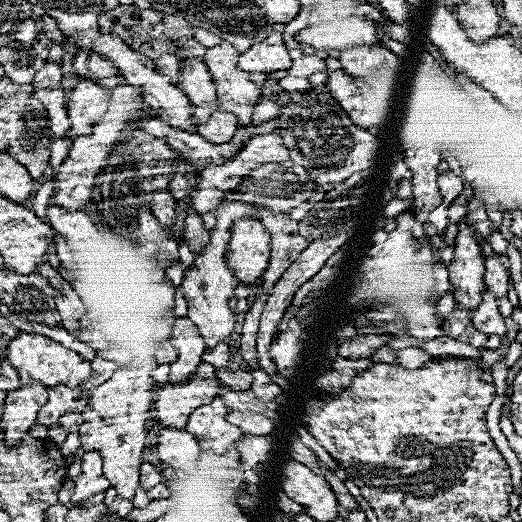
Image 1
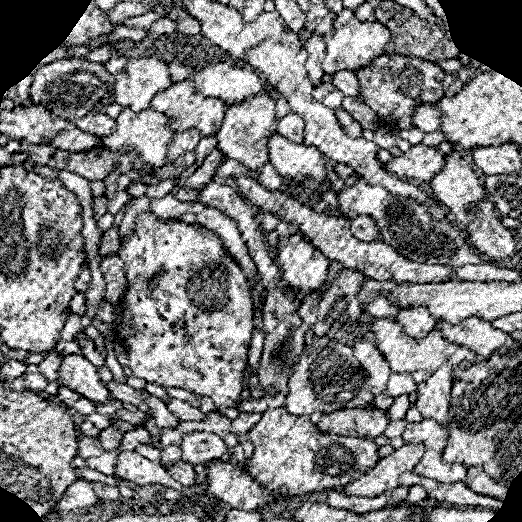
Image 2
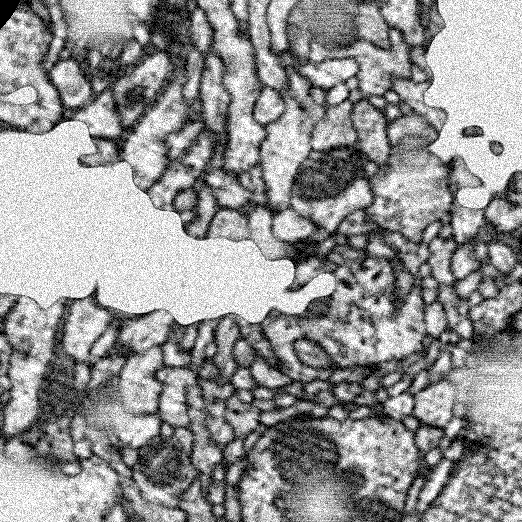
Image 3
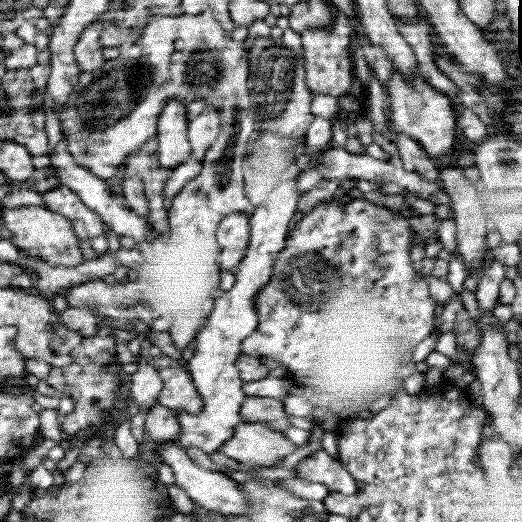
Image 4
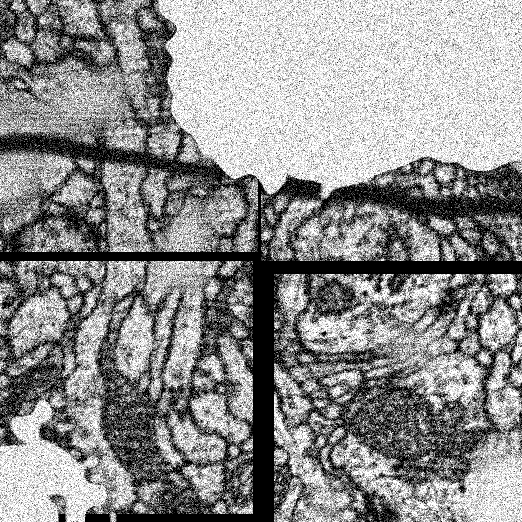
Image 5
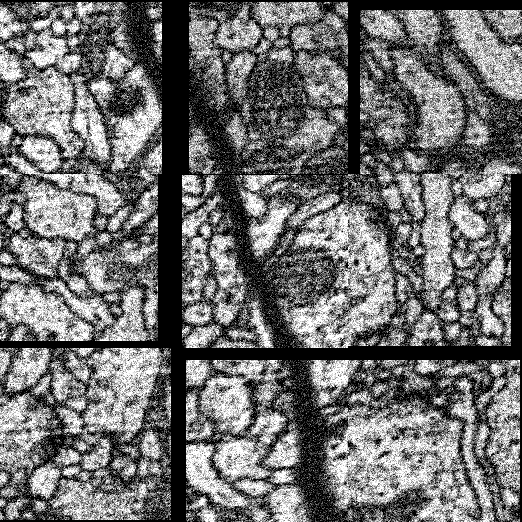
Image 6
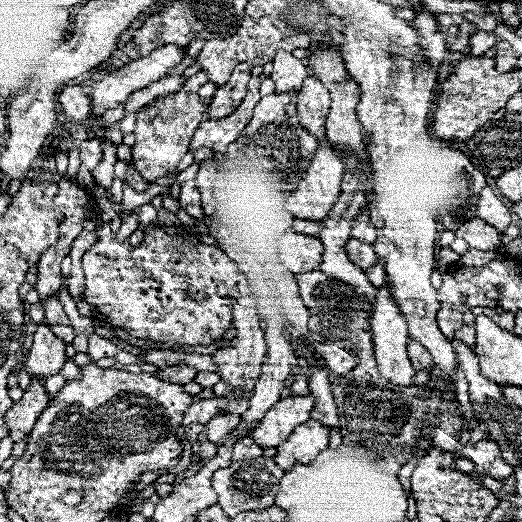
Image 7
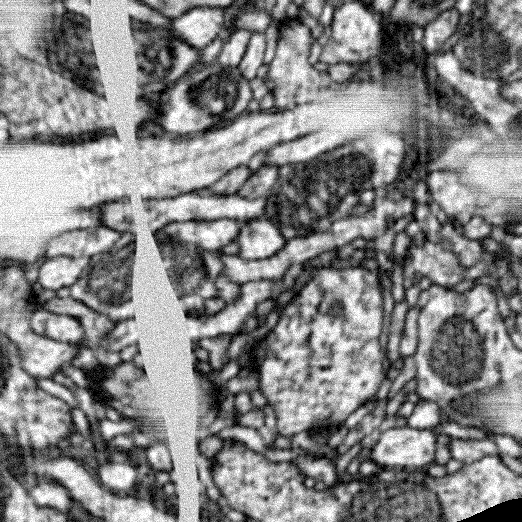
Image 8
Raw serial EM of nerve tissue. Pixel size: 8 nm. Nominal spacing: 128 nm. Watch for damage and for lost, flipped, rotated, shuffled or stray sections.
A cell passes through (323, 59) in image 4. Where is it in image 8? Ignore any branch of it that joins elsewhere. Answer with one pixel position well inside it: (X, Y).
(65, 328)

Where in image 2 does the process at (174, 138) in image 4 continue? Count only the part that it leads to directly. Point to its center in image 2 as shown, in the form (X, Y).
(470, 331)

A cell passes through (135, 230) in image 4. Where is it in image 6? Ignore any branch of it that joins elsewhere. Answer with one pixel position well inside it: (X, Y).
(88, 123)

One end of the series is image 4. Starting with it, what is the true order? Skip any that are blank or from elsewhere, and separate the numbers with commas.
4, 6, 1, 2, 3, 5, 7, 8

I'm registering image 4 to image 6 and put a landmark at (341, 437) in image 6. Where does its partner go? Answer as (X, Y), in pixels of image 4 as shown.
(379, 420)

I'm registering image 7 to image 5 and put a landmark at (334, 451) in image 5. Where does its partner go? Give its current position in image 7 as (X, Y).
(181, 455)

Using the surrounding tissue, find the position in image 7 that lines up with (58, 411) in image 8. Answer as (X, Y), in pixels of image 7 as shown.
(157, 69)

